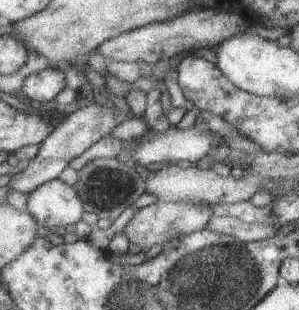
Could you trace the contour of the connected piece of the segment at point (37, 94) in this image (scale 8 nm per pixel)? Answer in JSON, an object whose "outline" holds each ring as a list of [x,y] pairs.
{"outline":[[[52,67],[44,69],[36,74],[32,73],[25,81],[24,94],[32,100],[44,104],[47,107],[55,104],[54,98],[66,90],[66,72]]]}

